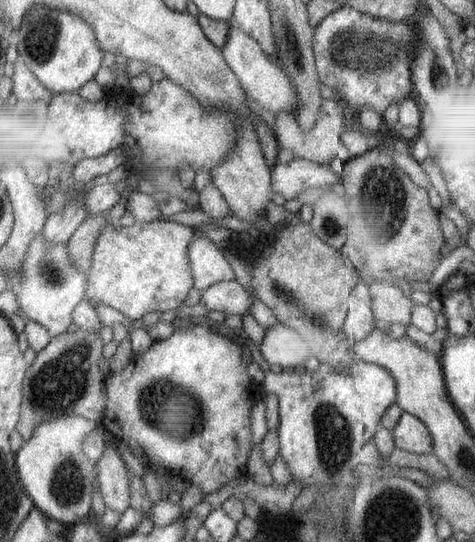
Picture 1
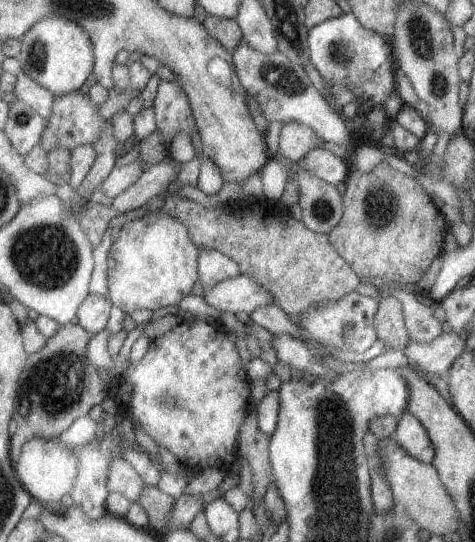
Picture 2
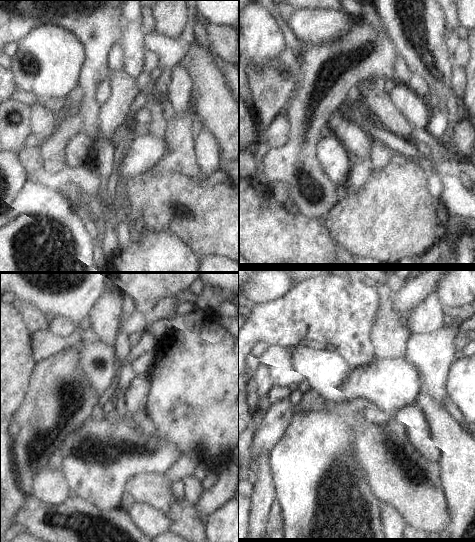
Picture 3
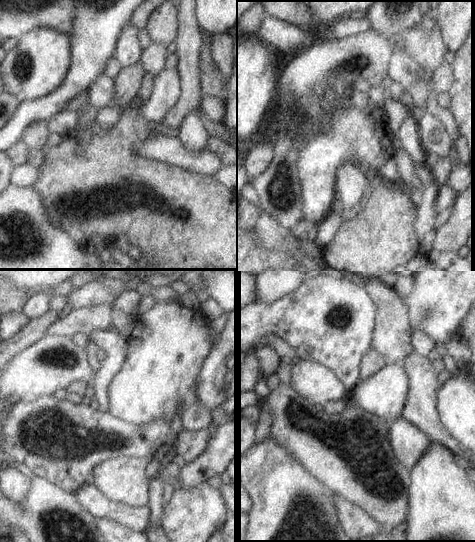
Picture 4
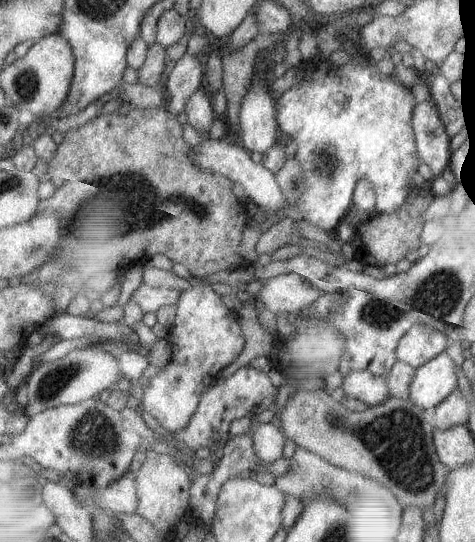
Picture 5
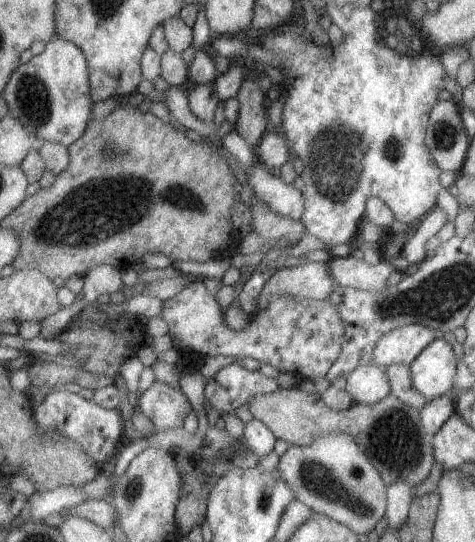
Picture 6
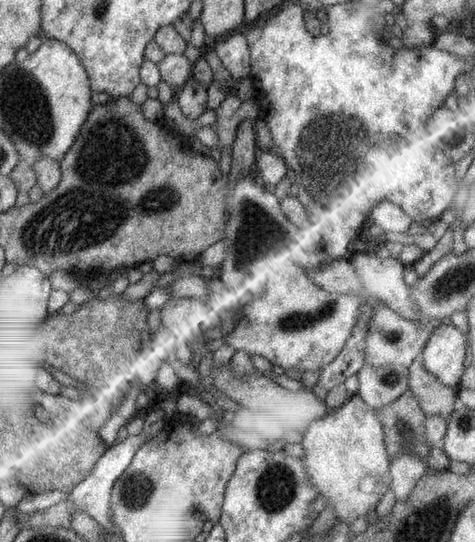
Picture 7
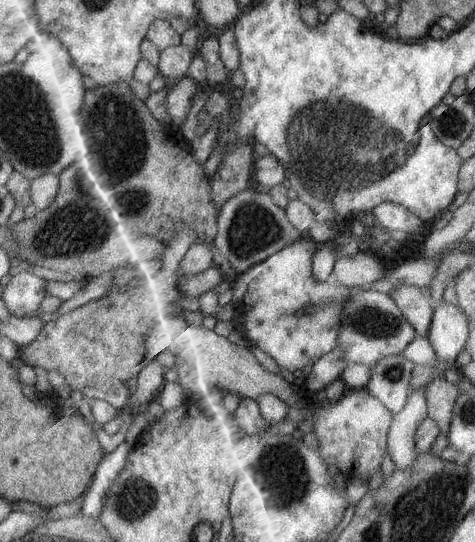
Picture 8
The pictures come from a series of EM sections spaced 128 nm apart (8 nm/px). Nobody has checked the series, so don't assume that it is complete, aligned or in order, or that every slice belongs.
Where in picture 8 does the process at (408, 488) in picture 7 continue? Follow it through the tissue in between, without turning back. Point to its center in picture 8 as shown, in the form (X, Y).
(402, 434)

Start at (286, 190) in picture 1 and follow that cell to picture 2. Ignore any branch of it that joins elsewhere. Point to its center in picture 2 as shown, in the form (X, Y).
(321, 163)

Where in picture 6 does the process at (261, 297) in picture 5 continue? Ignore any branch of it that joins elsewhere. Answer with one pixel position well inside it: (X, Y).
(312, 282)

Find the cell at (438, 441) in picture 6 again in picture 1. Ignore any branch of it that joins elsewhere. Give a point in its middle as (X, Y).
(411, 435)

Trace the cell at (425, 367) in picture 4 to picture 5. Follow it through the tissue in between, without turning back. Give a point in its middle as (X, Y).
(454, 411)

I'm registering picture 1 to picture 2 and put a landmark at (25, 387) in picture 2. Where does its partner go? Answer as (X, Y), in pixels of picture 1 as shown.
(26, 394)

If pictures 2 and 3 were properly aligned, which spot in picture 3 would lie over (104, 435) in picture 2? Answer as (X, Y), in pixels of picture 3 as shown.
(111, 442)

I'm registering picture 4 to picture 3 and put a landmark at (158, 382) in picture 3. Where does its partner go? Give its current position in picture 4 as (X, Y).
(122, 373)

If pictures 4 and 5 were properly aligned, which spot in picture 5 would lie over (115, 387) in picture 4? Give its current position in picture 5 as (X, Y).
(154, 392)

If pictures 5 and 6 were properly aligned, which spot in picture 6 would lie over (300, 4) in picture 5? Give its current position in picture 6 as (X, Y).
(310, 7)

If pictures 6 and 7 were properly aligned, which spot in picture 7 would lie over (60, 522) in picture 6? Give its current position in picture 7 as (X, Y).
(66, 518)

